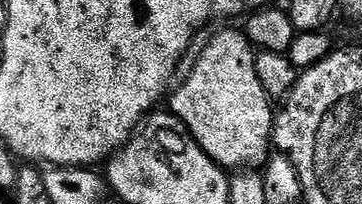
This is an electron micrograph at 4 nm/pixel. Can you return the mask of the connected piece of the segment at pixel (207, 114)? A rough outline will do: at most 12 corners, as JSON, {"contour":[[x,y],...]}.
{"contour":[[227,28],[172,91],[170,115],[224,170],[273,152],[273,101]]}

